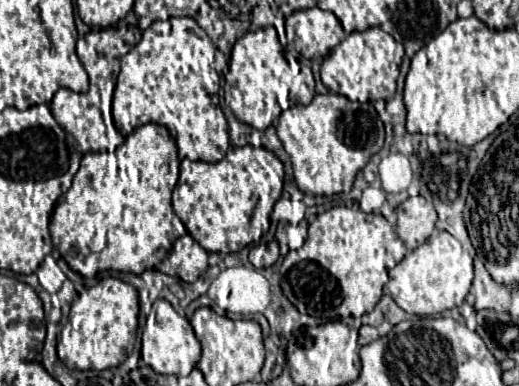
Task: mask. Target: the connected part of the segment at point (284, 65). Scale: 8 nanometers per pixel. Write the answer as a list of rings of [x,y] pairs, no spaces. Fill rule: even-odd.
[[[274,27],[248,31],[234,43],[230,71],[224,85],[224,101],[238,121],[244,121],[254,129],[266,129],[276,125],[280,111],[298,104],[308,105],[315,94],[311,69],[302,66],[293,54],[280,45]]]

